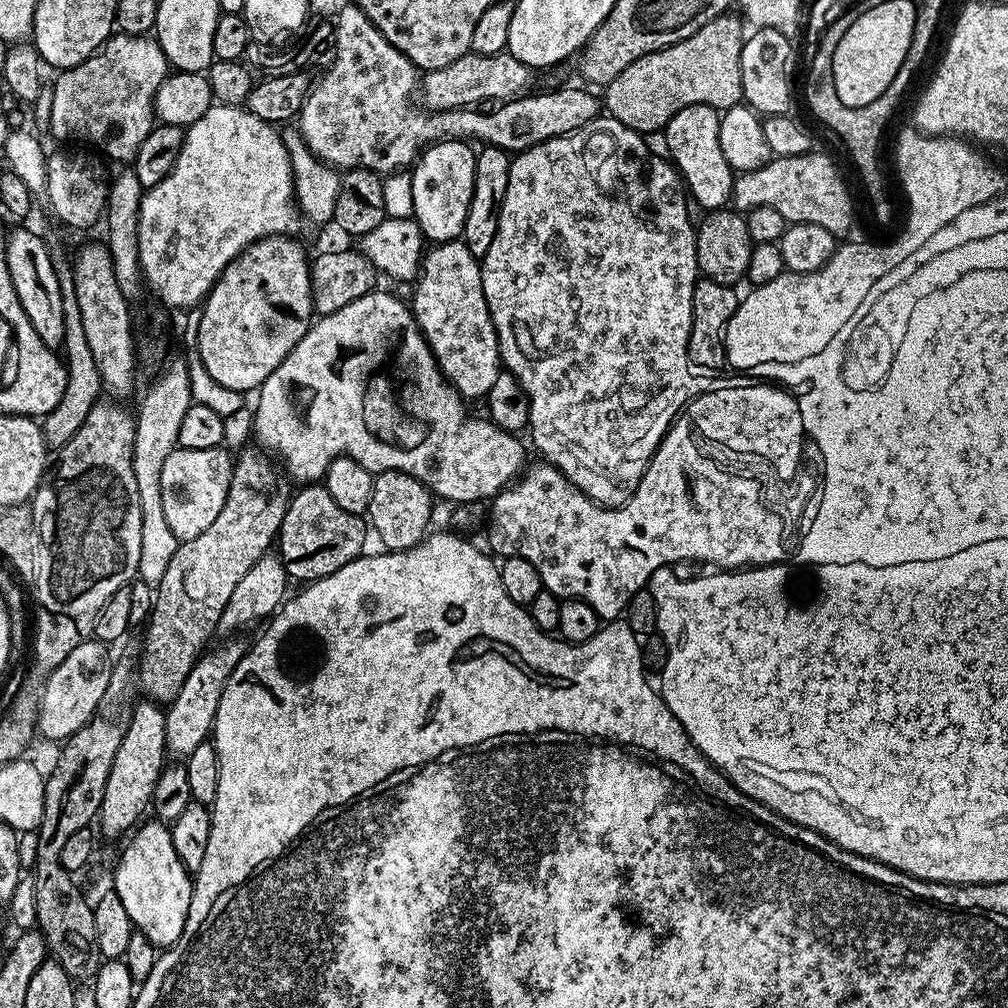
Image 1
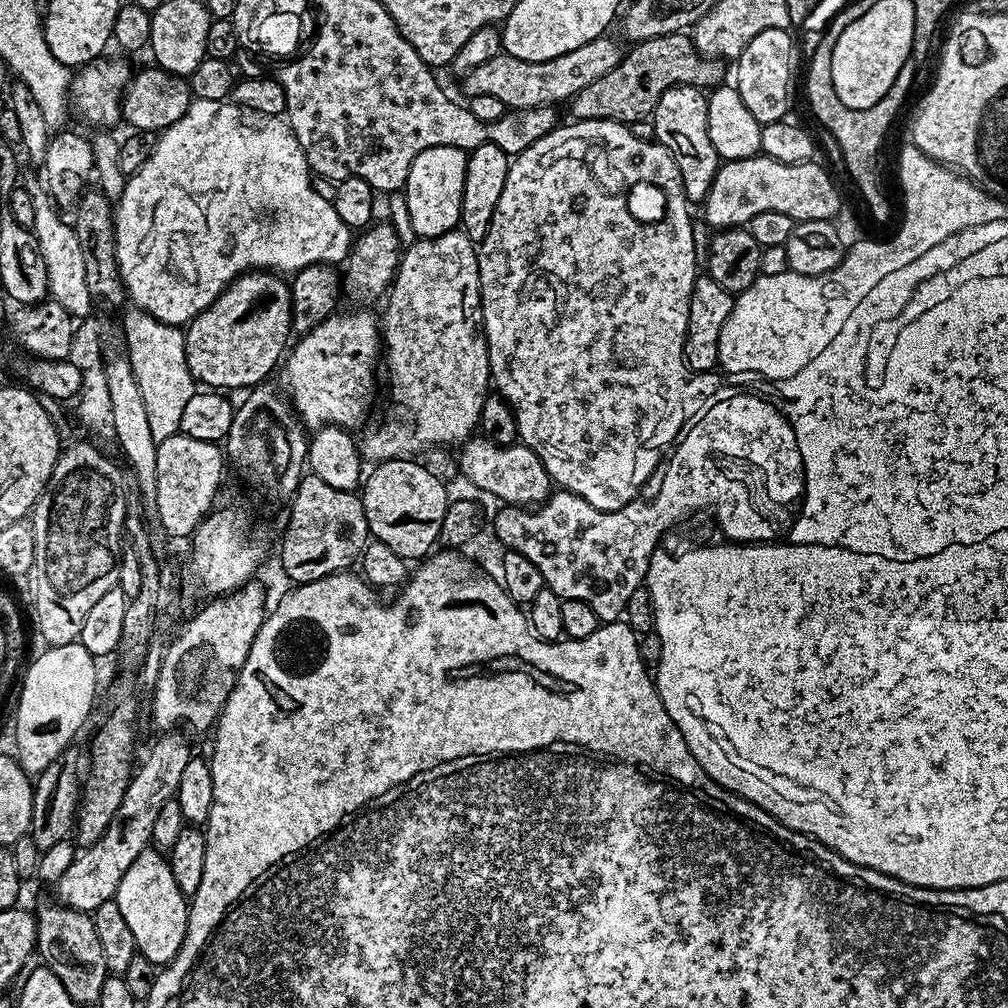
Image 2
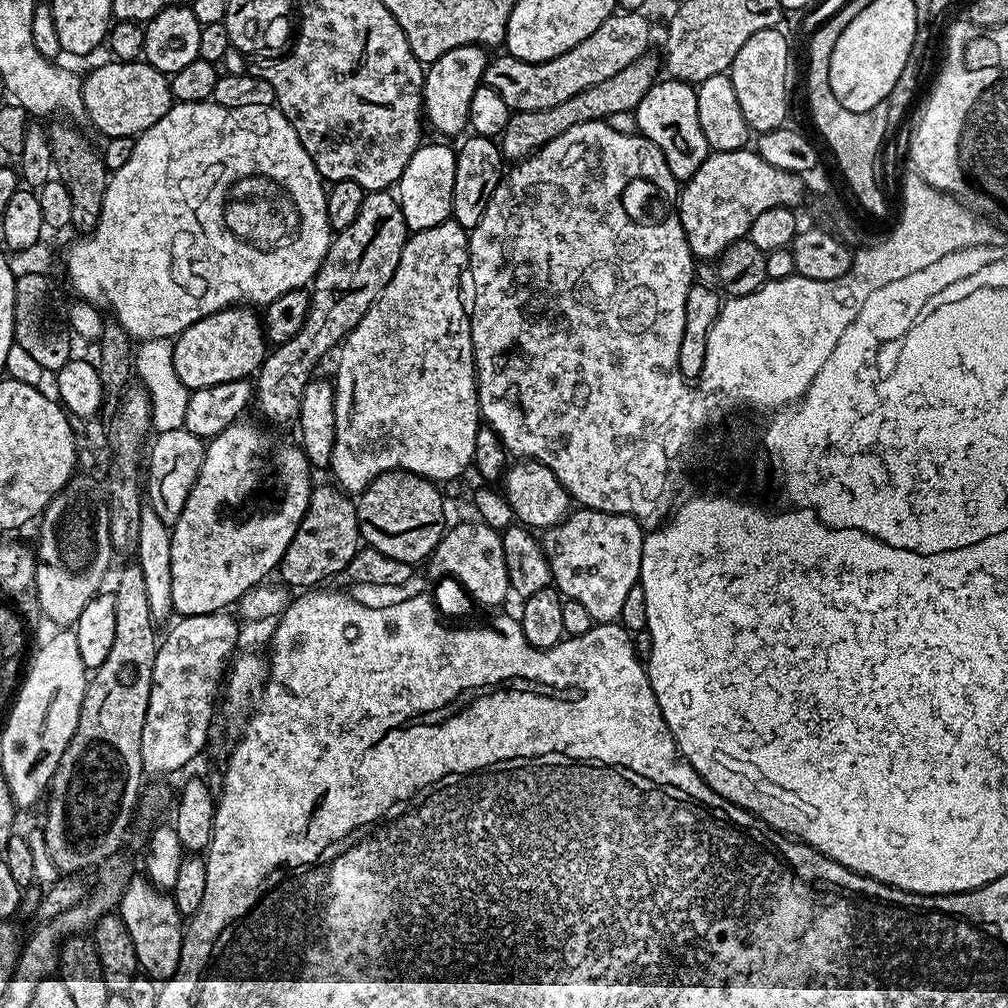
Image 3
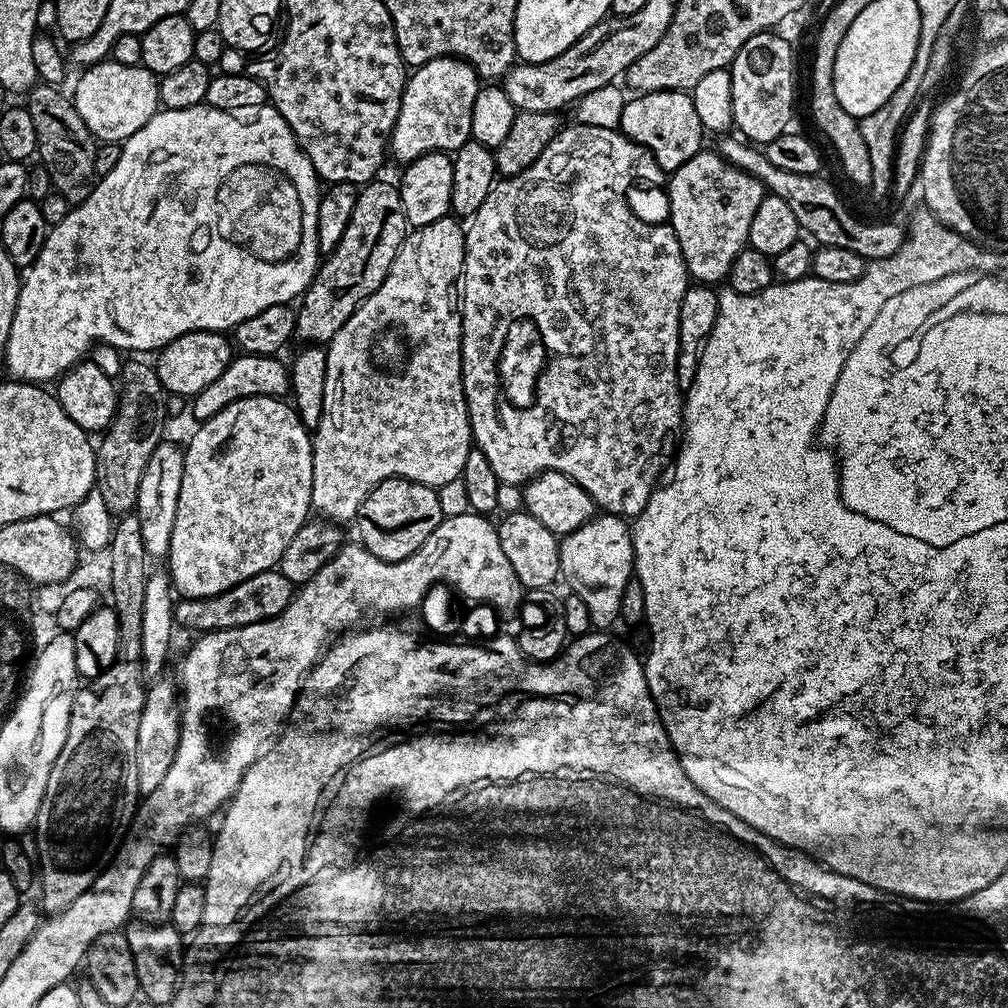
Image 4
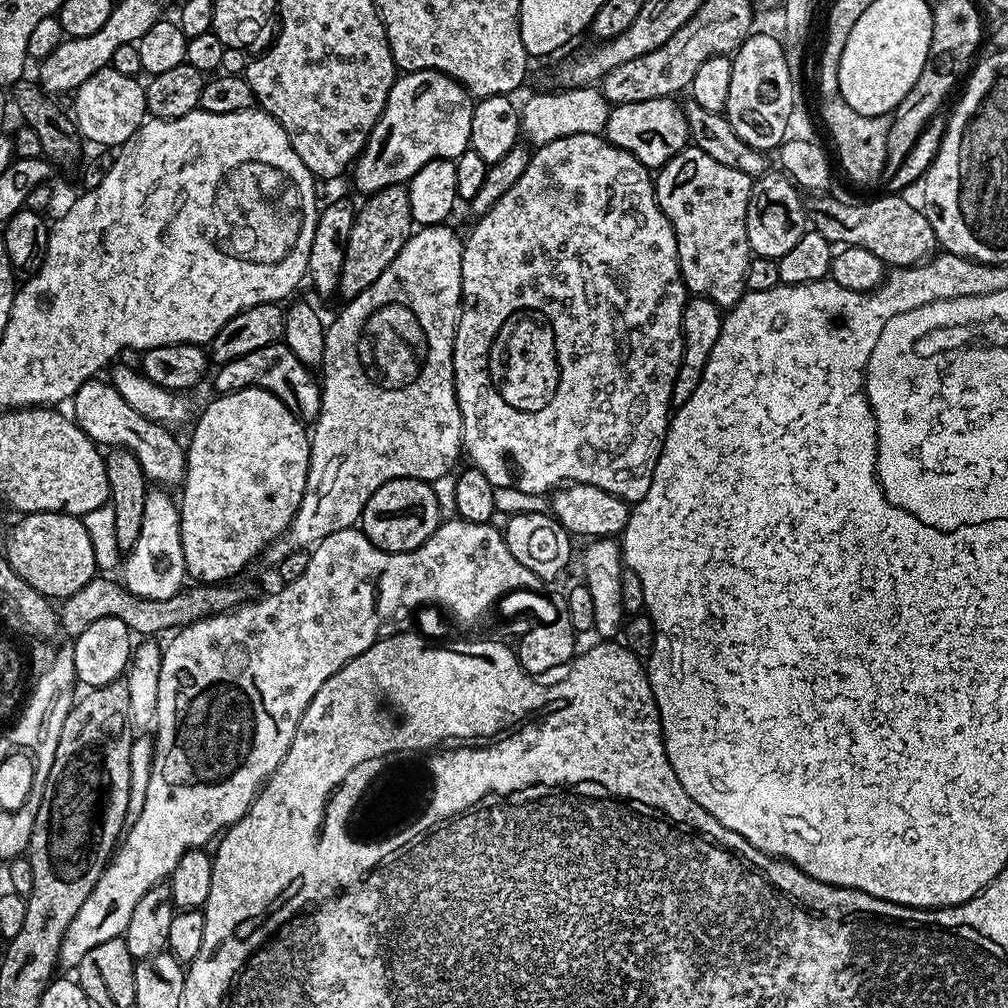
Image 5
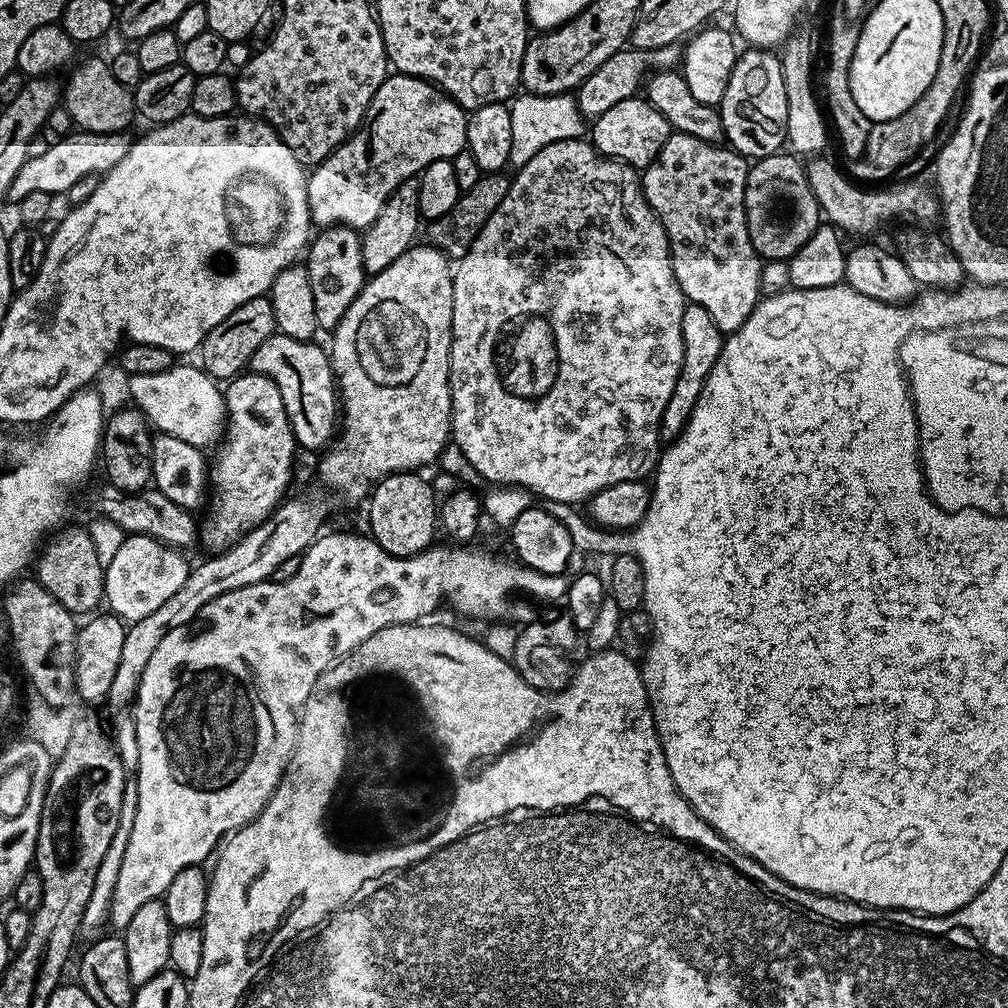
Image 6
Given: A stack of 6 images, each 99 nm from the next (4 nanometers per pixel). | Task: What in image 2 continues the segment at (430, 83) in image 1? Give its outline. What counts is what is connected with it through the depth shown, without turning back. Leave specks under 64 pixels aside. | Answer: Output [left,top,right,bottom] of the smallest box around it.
[463,34,622,110]

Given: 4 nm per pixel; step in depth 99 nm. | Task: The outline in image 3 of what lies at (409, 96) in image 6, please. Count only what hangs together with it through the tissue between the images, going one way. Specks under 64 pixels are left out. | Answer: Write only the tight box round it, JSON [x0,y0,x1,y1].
[424,44,490,137]

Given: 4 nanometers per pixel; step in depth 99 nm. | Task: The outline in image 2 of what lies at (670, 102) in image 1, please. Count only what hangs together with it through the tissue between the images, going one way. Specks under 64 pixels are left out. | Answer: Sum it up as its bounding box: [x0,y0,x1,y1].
[570,32,725,126]

